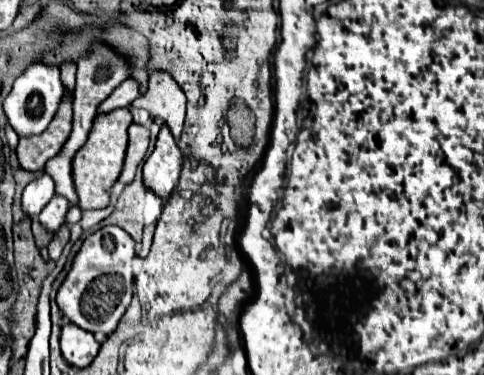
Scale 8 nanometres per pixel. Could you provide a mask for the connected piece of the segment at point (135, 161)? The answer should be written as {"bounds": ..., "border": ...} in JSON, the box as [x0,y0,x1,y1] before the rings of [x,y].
{"bounds":[118,123,150,183],"border":[[[132,123],[128,127],[128,149],[126,149],[126,159],[124,159],[124,169],[118,177],[118,181],[122,181],[122,183],[132,181],[132,177],[136,173],[136,167],[146,157],[148,145],[150,145],[150,131],[144,125]]]}

